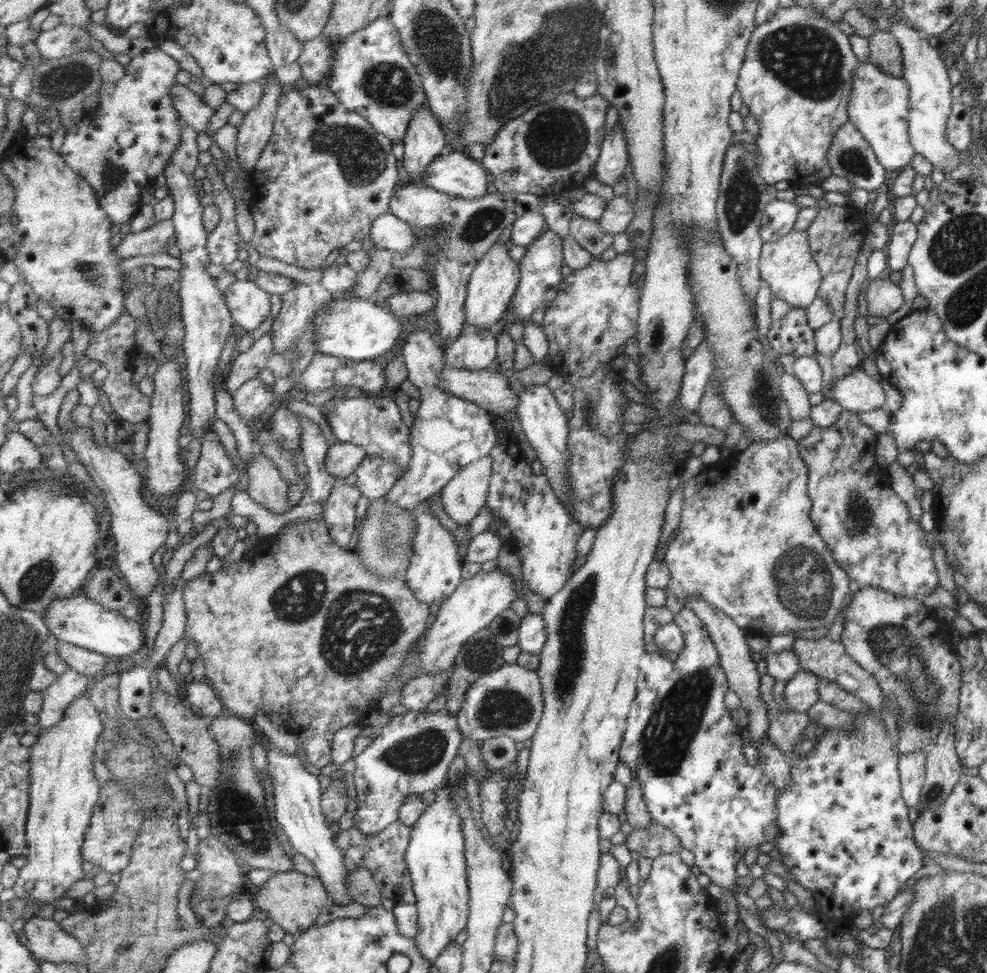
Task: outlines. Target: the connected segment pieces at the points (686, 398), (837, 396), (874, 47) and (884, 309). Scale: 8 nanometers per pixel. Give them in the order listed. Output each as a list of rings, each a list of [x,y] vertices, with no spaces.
[[[702,340],[695,347],[695,352],[687,359],[685,379],[683,379],[683,384],[679,391],[682,406],[688,412],[696,412],[704,386],[712,374],[712,369],[713,351],[708,342]]]
[[[860,366],[830,386],[829,399],[831,398],[842,410],[852,413],[875,410],[883,406],[885,400],[880,383],[863,373]]]
[[[876,30],[865,40],[868,42],[868,61],[881,72],[901,78],[902,54],[893,35],[888,30]]]
[[[886,274],[869,281],[865,290],[867,315],[884,318],[903,304],[898,285],[891,283]]]

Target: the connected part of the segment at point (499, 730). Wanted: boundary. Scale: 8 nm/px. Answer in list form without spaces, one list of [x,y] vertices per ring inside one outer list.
[[[505,664],[493,672],[481,675],[467,692],[467,700],[461,708],[456,719],[463,731],[465,739],[482,742],[497,736],[510,736],[513,740],[525,742],[532,740],[535,732],[538,731],[539,723],[545,712],[545,701],[543,701],[542,677],[537,670],[527,670],[518,664]]]

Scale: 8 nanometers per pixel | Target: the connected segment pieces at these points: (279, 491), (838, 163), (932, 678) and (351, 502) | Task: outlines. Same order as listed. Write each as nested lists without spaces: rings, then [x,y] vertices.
[[[262,452],[256,454],[247,474],[247,492],[255,502],[277,514],[285,514],[292,508],[288,495],[289,484],[268,456]]]
[[[849,122],[834,133],[824,160],[833,176],[845,178],[854,188],[876,191],[883,187],[885,169]]]
[[[860,587],[852,595],[851,602],[842,612],[843,628],[839,642],[853,662],[872,674],[883,695],[895,695],[893,703],[901,709],[896,720],[898,755],[909,754],[919,748],[927,749],[934,742],[944,720],[952,718],[957,711],[961,669],[956,651],[948,642],[947,635],[943,632],[936,634],[939,626],[935,623],[935,616],[921,604],[921,600],[898,597],[871,587]]]
[[[336,478],[329,500],[324,504],[324,520],[330,527],[330,535],[343,548],[348,548],[351,536],[355,532],[357,522],[357,502],[362,492],[356,485],[343,482],[343,478]]]

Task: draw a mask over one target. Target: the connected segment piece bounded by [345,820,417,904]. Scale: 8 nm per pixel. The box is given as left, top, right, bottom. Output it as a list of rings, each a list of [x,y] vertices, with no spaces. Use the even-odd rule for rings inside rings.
[[[398,820],[391,823],[390,827],[387,827],[377,836],[368,838],[365,845],[352,845],[347,849],[345,855],[359,867],[369,869],[373,873],[375,882],[378,884],[384,897],[397,903],[416,904],[414,884],[406,861],[406,852],[409,849],[411,837],[412,827],[407,826],[402,820]]]

